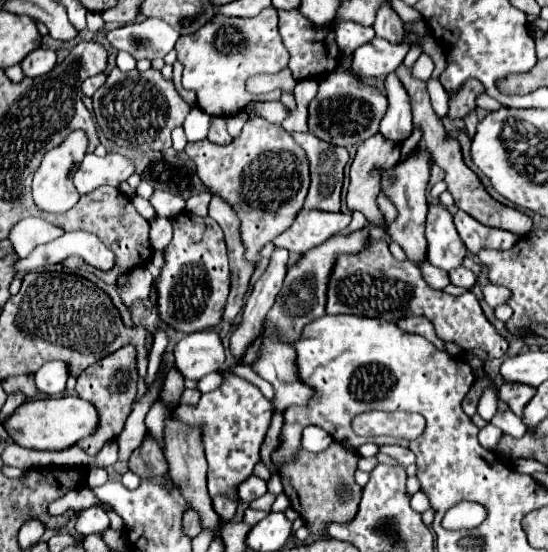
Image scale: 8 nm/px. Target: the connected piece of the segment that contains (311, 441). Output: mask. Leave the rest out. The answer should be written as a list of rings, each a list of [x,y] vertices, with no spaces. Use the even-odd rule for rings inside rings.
[[[306,427],[306,431],[302,433],[302,447],[312,453],[326,451],[330,443],[332,443],[332,437],[320,427]]]

